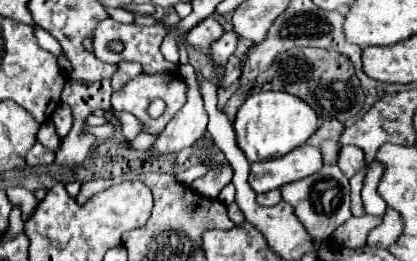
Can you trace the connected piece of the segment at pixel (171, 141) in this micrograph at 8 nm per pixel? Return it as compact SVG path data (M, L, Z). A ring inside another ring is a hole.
M190 64L178 66L178 74L184 76L188 84L188 102L176 112L176 116L168 122L164 132L158 136L158 140L150 148L150 156L164 156L164 154L176 154L182 148L192 146L206 130L208 114L204 110L198 82L194 68Z

